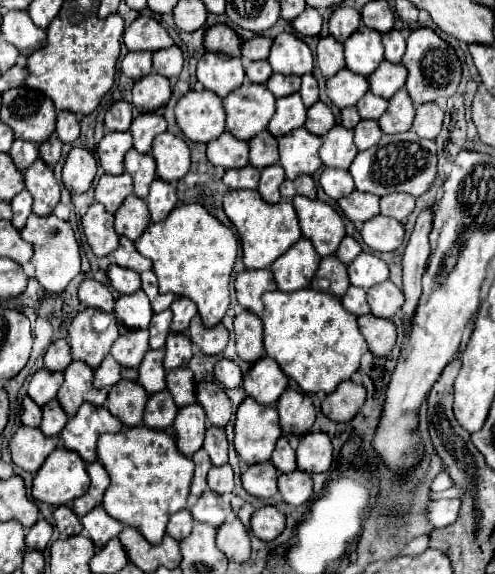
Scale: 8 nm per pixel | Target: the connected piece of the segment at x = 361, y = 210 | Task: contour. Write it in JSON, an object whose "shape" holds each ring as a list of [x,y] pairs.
{"shape":[[[355,190],[349,196],[339,200],[339,208],[351,222],[363,224],[379,214],[379,198],[373,194],[363,194]]]}

